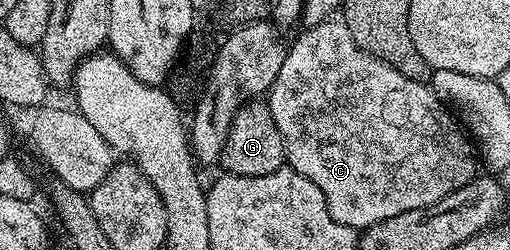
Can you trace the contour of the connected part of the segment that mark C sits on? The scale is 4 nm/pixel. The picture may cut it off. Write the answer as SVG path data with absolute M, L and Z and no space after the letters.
M325 21L316 24L314 27L303 30L303 35L295 41L290 43L286 52L286 60L280 65L280 73L276 77L276 81L270 87L268 92L268 102L270 104L270 112L272 113L272 121L276 121L276 129L280 129L280 137L286 146L286 163L296 173L300 173L304 177L308 177L308 181L312 181L312 185L316 185L316 189L320 189L320 193L324 193L324 201L328 205L328 213L332 213L333 219L340 221L340 225L348 225L355 229L365 229L376 225L380 221L388 221L388 217L396 217L400 213L408 213L412 209L424 209L428 205L436 205L436 201L440 201L444 197L448 197L448 193L456 193L456 189L460 189L464 185L468 185L468 181L472 181L480 171L480 159L476 154L475 144L472 142L469 134L464 130L463 124L435 97L434 92L430 90L429 86L424 83L417 83L404 77L403 73L398 73L392 65L388 65L384 61L380 61L376 57L372 57L364 49L360 49L356 45L356 41L352 41L352 33L348 33L346 24L341 21Z

